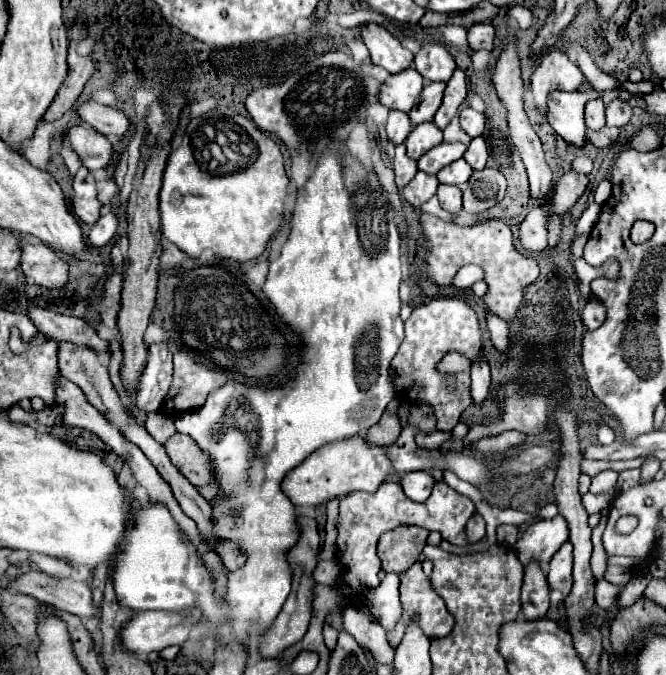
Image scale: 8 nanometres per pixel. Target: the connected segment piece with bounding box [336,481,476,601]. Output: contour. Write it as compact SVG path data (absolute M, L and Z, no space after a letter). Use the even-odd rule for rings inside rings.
M384 481L376 493L350 493L342 497L336 519L336 557L342 567L342 575L340 583L336 585L336 591L346 601L360 601L366 591L376 589L380 585L380 559L376 555L376 545L382 531L390 531L400 525L420 525L432 531L440 531L442 539L450 541L452 545L468 547L470 543L466 539L466 521L474 515L474 511L474 503L468 497L456 493L452 487L444 485L444 481L438 481L434 485L432 495L424 503L408 499L396 481Z

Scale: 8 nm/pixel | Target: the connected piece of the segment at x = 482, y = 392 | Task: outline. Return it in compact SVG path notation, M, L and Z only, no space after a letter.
M480 355L478 361L472 363L472 385L470 385L470 395L472 395L472 403L480 405L490 391L490 367L486 363L486 359Z

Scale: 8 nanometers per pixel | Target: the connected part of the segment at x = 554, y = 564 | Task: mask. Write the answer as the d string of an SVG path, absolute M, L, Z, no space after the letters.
M566 541L550 561L548 571L550 589L558 589L562 595L568 595L572 589L572 543Z

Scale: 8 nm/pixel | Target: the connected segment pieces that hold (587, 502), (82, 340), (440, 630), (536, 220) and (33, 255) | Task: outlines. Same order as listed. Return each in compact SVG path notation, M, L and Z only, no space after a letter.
M586 493L582 495L582 505L588 513L598 513L606 507L610 507L610 501L612 501L612 495L610 493L604 493L604 495L594 495L594 493Z
M42 307L28 309L28 317L34 319L40 333L48 335L54 341L70 341L82 347L90 347L96 353L110 353L110 343L100 339L96 329L90 327L84 319L60 315Z
M416 563L414 567L410 567L410 569L404 573L402 585L400 585L400 603L402 603L402 617L398 619L396 627L386 633L386 635L388 635L388 643L390 643L392 647L396 647L396 645L402 641L402 637L404 637L404 633L406 633L406 627L408 627L408 623L410 623L412 619L418 621L420 629L422 629L430 639L446 637L446 635L452 631L452 627L454 627L454 617L452 617L450 611L446 609L444 601L432 591L430 581L428 581L428 577L426 577L424 571L422 571L422 563Z
M534 207L520 223L520 243L526 253L542 253L547 247L546 211Z
M22 245L20 269L28 281L46 289L62 289L68 281L68 263L44 245Z

